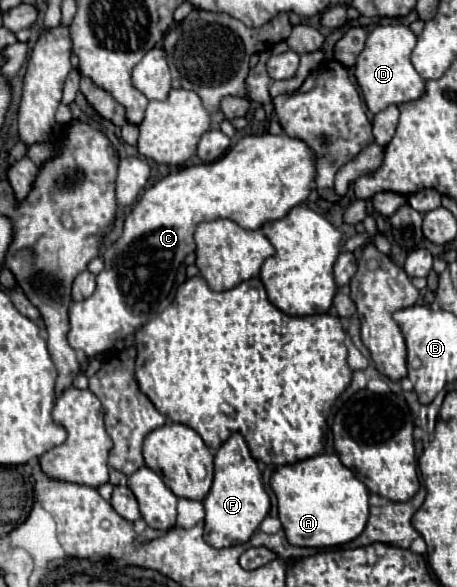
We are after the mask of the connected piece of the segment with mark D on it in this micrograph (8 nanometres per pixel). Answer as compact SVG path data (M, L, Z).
M401 23L379 25L368 34L366 48L360 52L356 62L356 80L362 88L366 106L372 114L386 110L390 104L414 102L426 92L424 78L416 72L410 62L410 54L416 46L416 34Z

